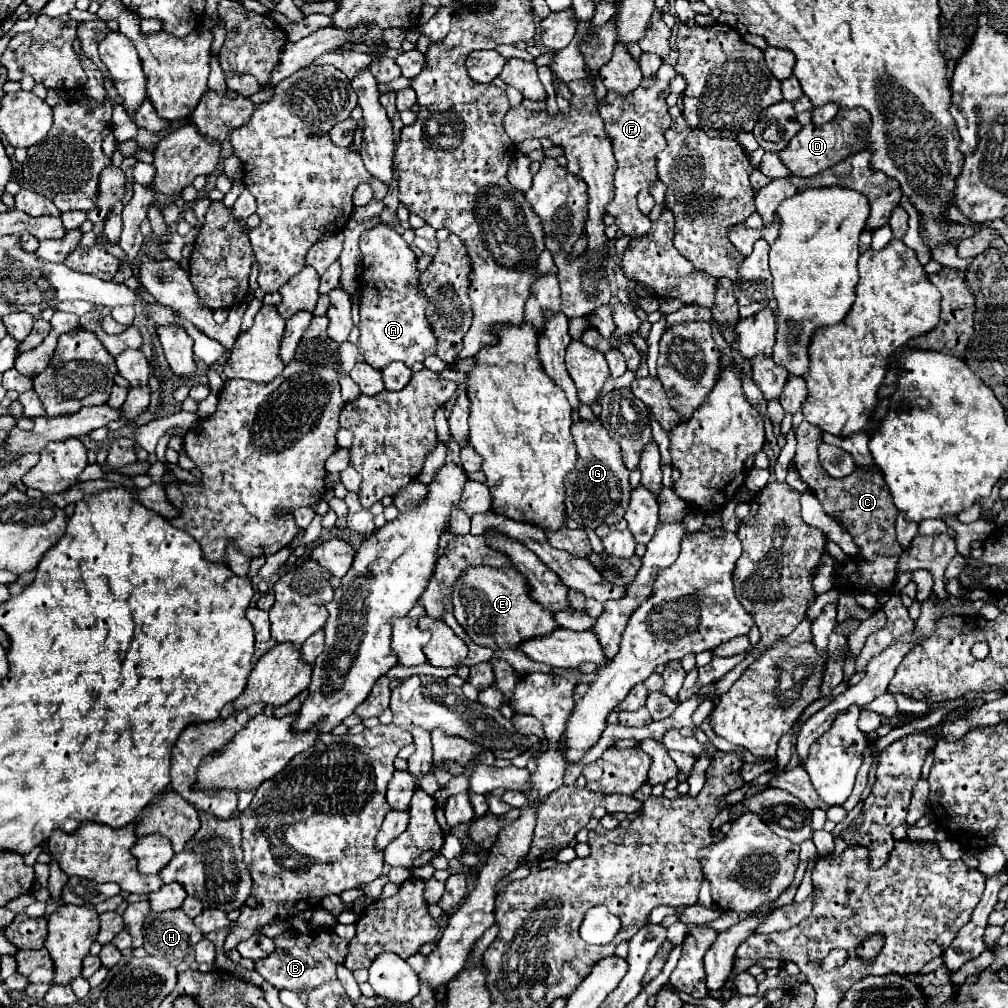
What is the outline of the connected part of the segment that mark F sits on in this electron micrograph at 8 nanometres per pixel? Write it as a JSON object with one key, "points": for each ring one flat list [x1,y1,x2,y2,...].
{"points":[[663,62,655,78,643,80,641,86,633,90,633,94,629,94,629,98,617,98,617,94,609,92,607,98,599,104,599,114,605,122,605,130,611,138,613,154,617,160,617,174,613,182,615,198,609,204,607,212,615,216,615,224,627,238,643,238,651,228,651,220,637,210,637,194,657,180,657,154,665,148,665,132,671,126,671,116,665,104,665,98,669,94,667,86,675,74,677,72,673,70,673,66]]}

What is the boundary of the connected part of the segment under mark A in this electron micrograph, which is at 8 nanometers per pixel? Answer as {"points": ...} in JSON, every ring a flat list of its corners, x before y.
{"points":[[377,224,367,228,359,246,363,252,361,272,361,304,359,304,359,340,357,348,365,356,365,362,377,370,383,370,389,362,405,362,409,368,415,362,423,362,435,354,437,338,425,320,425,296,417,292,417,260,401,234,389,224]]}

